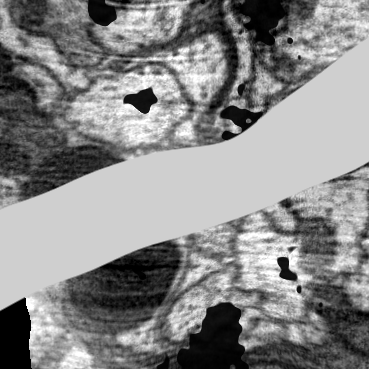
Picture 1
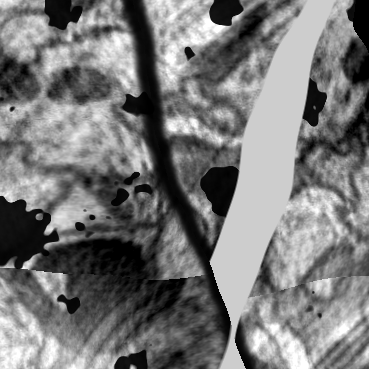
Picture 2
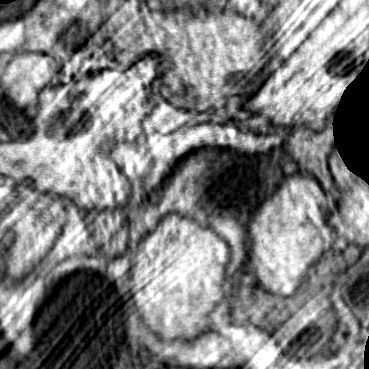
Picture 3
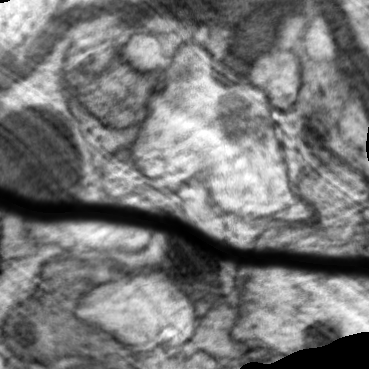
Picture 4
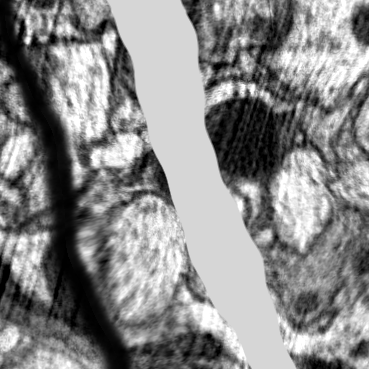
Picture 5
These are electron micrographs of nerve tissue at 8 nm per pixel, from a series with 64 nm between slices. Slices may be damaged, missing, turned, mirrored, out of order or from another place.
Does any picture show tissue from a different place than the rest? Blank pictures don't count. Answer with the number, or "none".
none

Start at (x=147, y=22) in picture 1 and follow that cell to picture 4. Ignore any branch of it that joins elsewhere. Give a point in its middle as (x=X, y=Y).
(x=138, y=311)

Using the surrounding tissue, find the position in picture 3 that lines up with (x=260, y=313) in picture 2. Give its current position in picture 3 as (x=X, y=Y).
(x=215, y=320)

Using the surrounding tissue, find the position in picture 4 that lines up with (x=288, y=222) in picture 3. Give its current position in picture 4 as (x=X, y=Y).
(x=161, y=308)

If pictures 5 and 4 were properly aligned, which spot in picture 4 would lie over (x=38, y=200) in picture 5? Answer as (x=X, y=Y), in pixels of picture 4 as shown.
(x=94, y=92)

